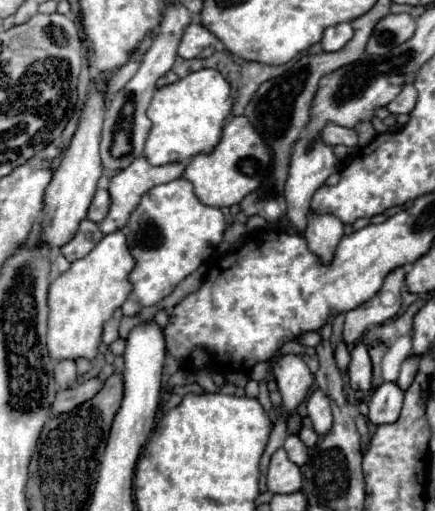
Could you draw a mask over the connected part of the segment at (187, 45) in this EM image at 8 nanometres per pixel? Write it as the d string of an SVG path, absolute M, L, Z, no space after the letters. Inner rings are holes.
M194 21L194 25L190 25L190 29L186 29L186 37L182 37L180 47L178 47L178 55L182 59L206 59L216 51L218 39L202 29L200 23Z

